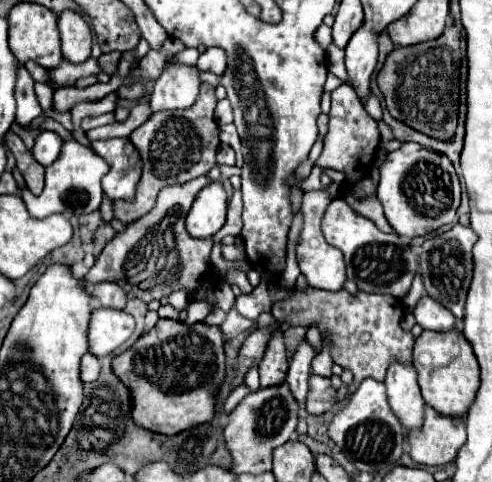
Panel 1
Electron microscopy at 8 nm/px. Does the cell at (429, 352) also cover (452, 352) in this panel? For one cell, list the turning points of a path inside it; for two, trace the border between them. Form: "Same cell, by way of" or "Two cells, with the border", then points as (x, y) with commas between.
Same cell, by way of (440, 358)

